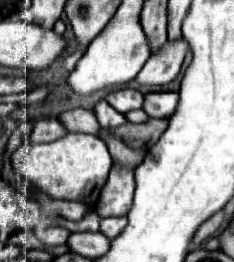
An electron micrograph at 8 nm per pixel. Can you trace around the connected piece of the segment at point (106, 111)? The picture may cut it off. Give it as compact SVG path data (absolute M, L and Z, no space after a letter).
M101 100L97 106L95 106L95 116L99 120L99 124L103 128L109 128L109 130L115 130L123 124L127 124L127 118L121 116L113 106L109 106L105 100Z

